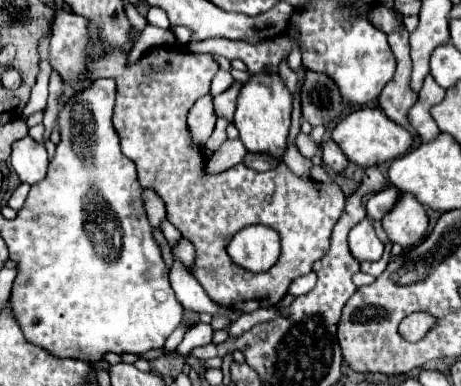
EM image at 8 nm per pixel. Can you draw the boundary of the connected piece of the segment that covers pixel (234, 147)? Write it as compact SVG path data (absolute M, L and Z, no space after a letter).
M240 138L227 139L221 147L212 153L206 171L208 173L220 173L226 171L230 167L234 167L236 163L240 163L246 157L247 150Z

